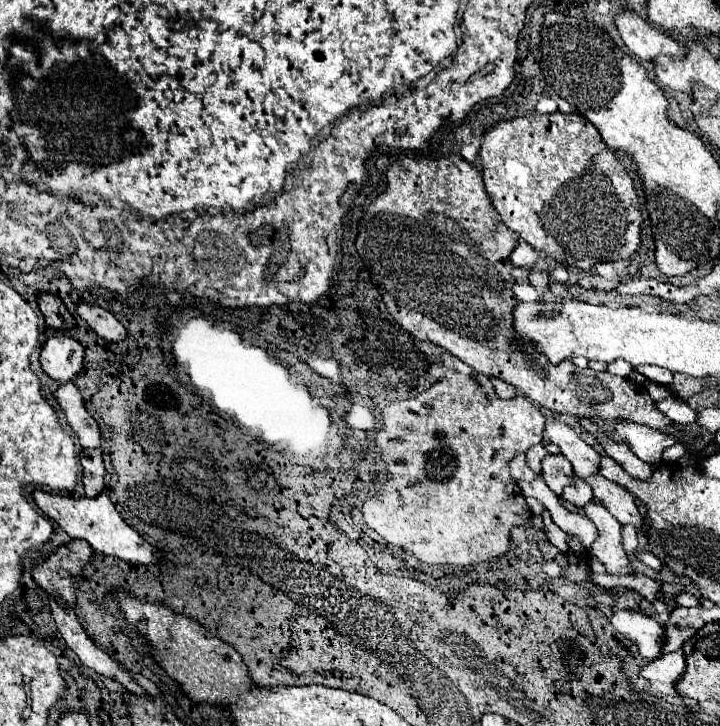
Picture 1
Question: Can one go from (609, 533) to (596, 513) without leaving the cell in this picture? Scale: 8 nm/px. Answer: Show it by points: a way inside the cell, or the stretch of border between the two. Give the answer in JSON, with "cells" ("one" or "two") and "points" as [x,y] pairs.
{"cells":"one","points":[[606,521]]}

